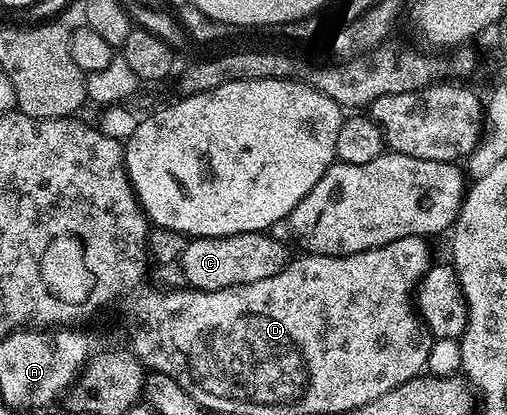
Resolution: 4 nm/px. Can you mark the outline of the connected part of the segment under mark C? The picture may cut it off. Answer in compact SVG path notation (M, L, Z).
M236 233L233 236L190 238L184 247L179 262L190 288L199 290L221 290L233 285L246 285L270 278L287 264L285 249L281 242L270 234Z

